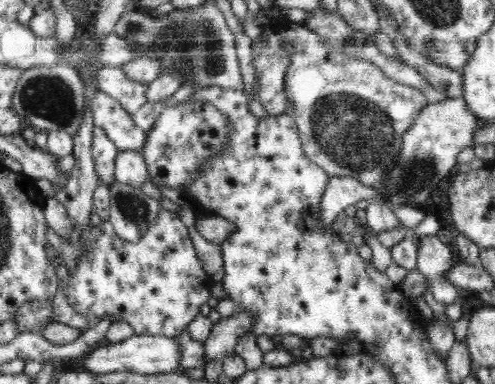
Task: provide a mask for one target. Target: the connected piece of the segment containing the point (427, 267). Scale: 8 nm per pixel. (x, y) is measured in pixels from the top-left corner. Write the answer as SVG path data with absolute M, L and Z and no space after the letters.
M436 235L421 237L417 247L417 270L432 281L443 281L452 269L453 251Z

